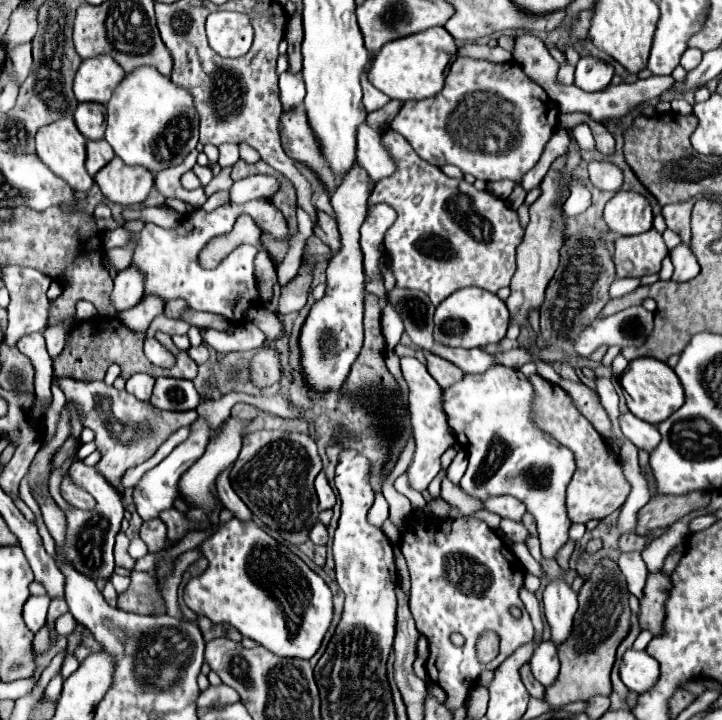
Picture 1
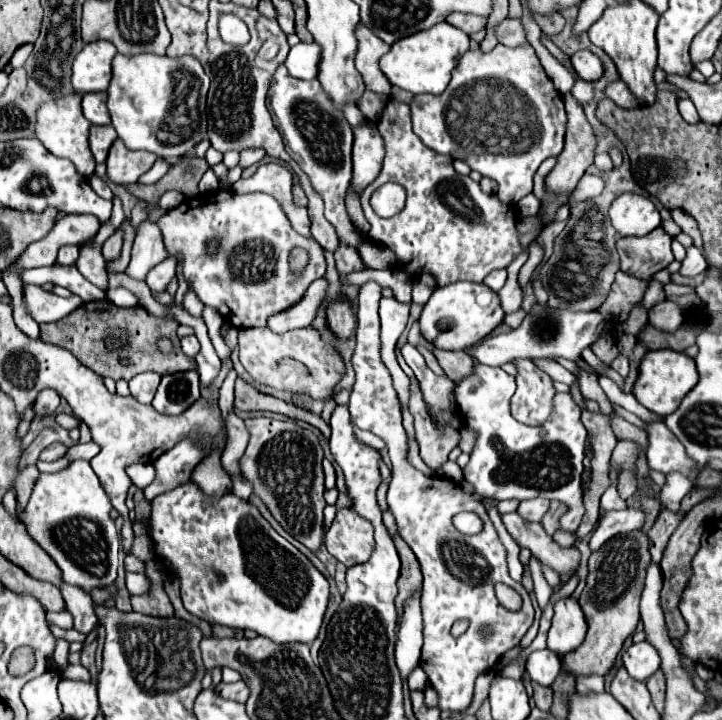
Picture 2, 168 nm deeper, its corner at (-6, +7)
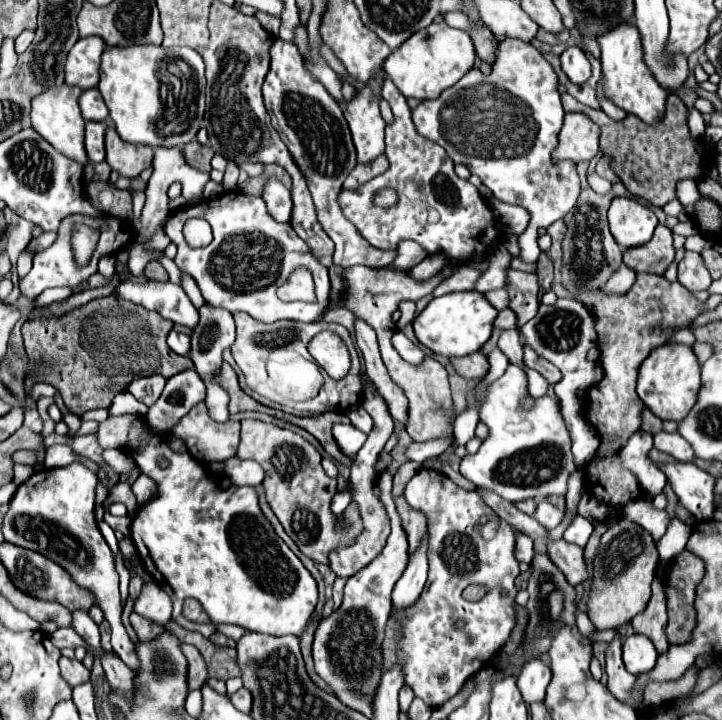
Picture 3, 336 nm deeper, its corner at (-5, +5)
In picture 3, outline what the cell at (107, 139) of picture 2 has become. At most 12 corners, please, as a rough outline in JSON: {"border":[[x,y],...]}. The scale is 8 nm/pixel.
{"border":[[107,123],[85,125],[85,151],[91,163],[105,161]]}

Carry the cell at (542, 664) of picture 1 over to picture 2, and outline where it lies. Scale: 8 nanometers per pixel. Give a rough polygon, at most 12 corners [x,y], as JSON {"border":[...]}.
{"border":[[550,649],[534,651],[526,673],[550,687],[560,673],[560,657]]}

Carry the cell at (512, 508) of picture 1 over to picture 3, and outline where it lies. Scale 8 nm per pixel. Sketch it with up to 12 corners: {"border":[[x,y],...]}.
{"border":[[539,501],[535,519],[547,529],[555,529],[563,519],[549,501]]}

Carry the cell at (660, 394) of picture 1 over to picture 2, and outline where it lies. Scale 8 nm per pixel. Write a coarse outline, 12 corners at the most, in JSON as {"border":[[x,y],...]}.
{"border":[[648,351],[634,385],[638,403],[666,417],[698,383],[694,359]]}

